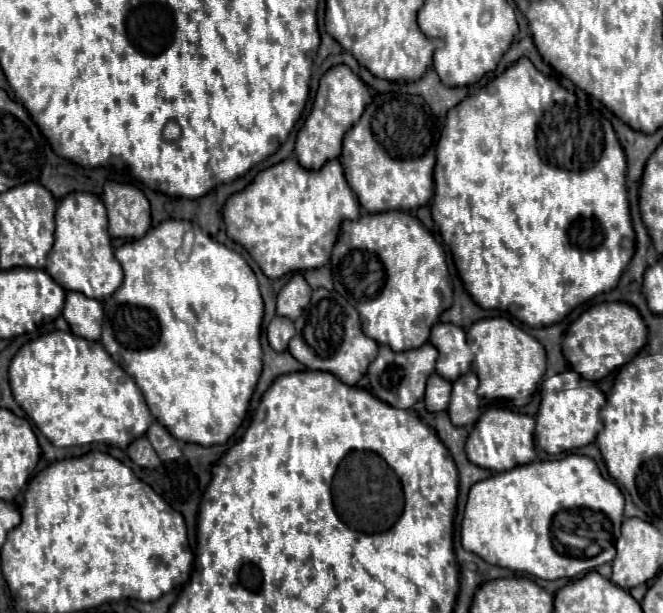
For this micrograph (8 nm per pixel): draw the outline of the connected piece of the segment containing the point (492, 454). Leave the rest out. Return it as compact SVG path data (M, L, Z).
M489 409L479 417L479 421L475 423L475 431L471 431L467 439L467 457L469 461L473 461L473 465L481 465L483 469L491 471L505 471L513 469L513 465L527 465L537 457L533 429L535 419L529 415L507 409Z

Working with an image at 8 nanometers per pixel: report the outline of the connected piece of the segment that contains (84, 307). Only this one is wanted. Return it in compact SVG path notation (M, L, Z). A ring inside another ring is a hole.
M69 291L65 297L63 317L69 323L71 333L77 333L77 337L85 337L87 341L99 341L103 305L97 299L89 299L83 293Z

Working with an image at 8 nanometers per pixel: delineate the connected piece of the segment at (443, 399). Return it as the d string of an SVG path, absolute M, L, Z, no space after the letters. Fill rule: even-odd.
M433 373L427 381L427 391L425 391L425 407L431 413L437 411L445 411L449 405L449 397L451 397L451 383L443 377L439 377L437 373Z

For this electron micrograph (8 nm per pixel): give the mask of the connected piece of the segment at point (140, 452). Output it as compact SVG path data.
M139 437L137 441L133 441L127 449L127 455L131 457L133 463L137 463L145 469L157 469L161 465L161 459L157 457L155 449L149 445L147 437Z

